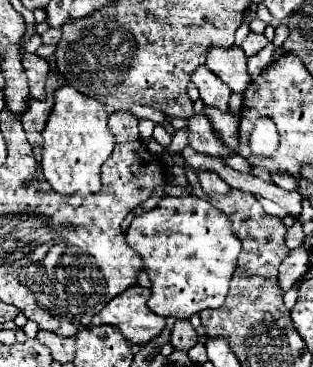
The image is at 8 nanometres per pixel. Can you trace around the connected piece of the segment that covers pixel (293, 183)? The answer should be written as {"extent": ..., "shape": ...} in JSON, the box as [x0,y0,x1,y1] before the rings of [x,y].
{"extent":[271,173,297,191],"shape":[[[271,173],[271,179],[277,187],[285,189],[285,191],[295,191],[297,189],[297,179],[295,177],[289,177],[289,175],[281,175],[281,173]]]}

